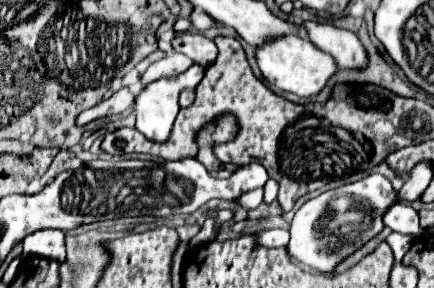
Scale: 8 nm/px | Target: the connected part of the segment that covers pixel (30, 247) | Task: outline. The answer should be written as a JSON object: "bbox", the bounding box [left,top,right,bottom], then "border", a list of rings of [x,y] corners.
{"bbox":[23,230,65,260],"border":[[[37,230],[23,240],[25,256],[39,256],[47,260],[65,260],[65,232],[63,230]]]}

